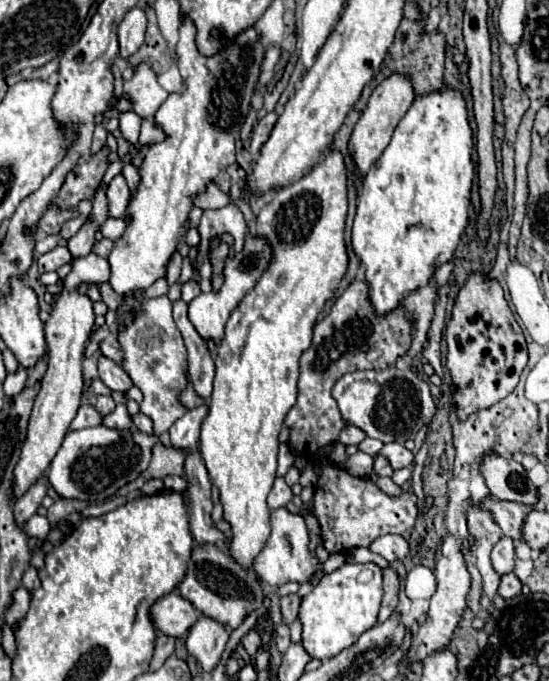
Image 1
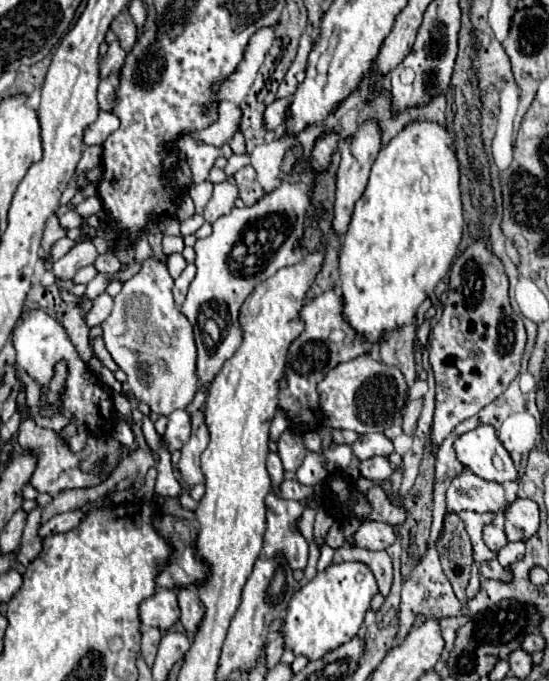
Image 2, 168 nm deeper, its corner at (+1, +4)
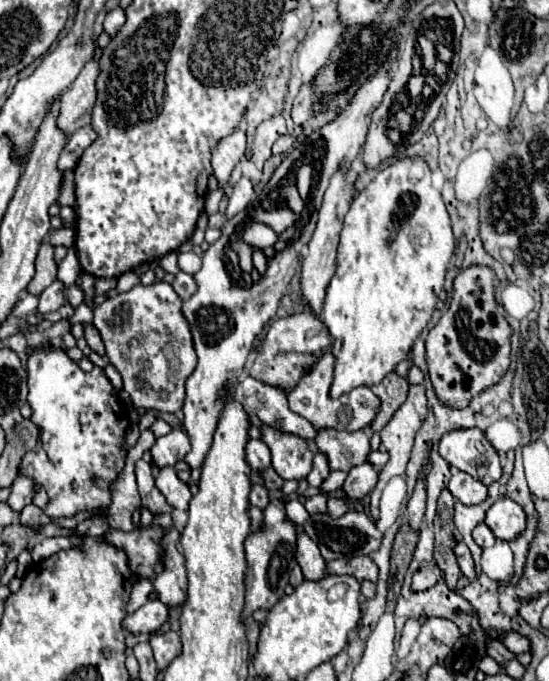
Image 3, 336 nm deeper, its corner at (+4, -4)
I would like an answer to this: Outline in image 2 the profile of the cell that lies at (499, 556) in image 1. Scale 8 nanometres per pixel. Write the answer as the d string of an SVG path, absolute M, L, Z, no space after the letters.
M489 524L489 526L485 526L485 530L483 530L483 540L485 540L485 544L493 550L493 552L499 552L499 548L503 548L505 544L507 544L507 538L505 538L505 532L503 532L503 528L501 526L497 526L497 524Z

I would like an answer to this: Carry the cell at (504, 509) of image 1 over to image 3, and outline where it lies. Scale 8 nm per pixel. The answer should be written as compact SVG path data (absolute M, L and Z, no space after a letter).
M456 470L452 474L452 480L448 482L448 490L452 490L452 496L464 506L480 504L488 496L488 488L480 480L474 480L470 474Z

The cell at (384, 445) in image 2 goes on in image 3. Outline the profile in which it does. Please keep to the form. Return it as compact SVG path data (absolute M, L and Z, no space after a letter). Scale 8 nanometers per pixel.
M326 428L318 432L318 438L314 442L328 456L330 468L342 472L350 472L354 466L364 464L368 454L372 452L370 432L366 434L364 430L346 434L346 432Z

